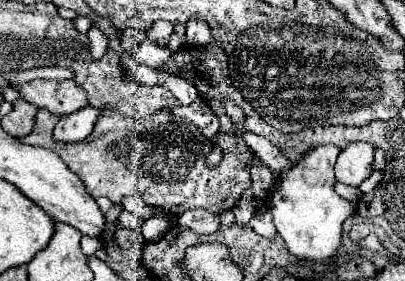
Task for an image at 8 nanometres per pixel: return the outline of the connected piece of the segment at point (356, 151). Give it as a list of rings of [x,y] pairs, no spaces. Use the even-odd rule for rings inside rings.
[[[364,141],[350,143],[336,161],[336,181],[358,187],[370,177],[374,163],[374,147]]]

